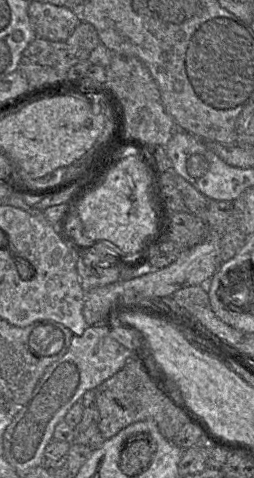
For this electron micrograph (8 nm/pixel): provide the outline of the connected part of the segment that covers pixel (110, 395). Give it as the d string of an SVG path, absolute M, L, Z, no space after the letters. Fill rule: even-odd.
M141 355L137 359L132 356L120 371L100 384L95 389L95 397L100 414L98 428L105 439L113 437L135 422L153 420L161 434L166 439L173 440L179 430L189 422L174 393L162 378L151 370Z

